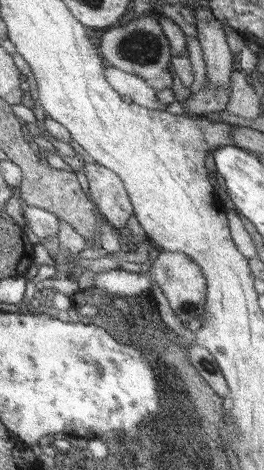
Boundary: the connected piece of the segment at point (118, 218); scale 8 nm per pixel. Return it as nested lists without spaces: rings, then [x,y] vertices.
[[[96,161],[85,163],[83,171],[91,200],[100,209],[103,218],[118,231],[126,228],[129,220],[135,216],[135,209],[123,179]]]

